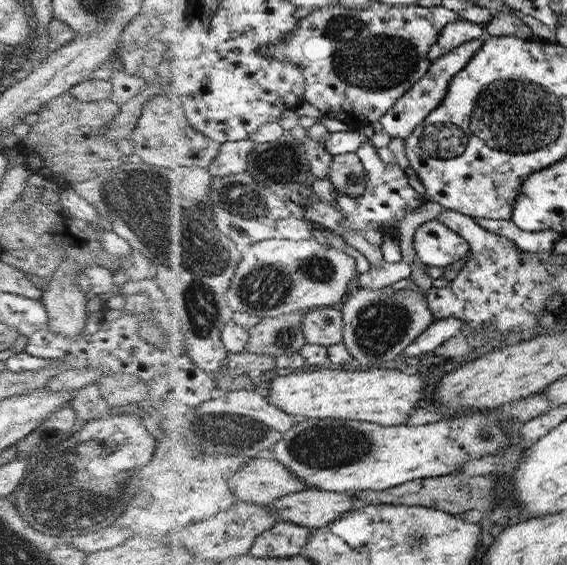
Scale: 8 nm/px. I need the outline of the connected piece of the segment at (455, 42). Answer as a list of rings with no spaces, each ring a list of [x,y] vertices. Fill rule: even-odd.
[[[461,18],[453,23],[448,23],[444,27],[441,37],[429,51],[430,61],[432,63],[434,59],[449,53],[455,47],[461,46],[462,43],[470,42],[481,37],[486,37],[484,24],[473,23]]]

